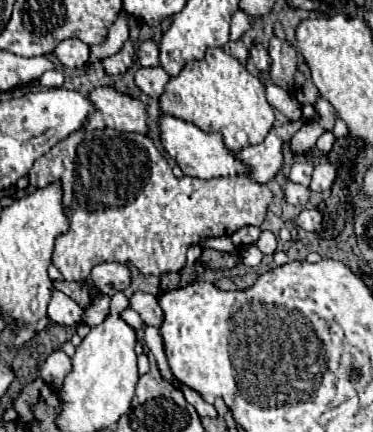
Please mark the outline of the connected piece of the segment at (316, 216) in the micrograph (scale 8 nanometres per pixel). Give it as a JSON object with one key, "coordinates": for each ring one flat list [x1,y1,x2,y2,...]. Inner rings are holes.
{"coordinates":[[305,209,297,217,297,225,305,231,323,231,323,213,319,209]]}

